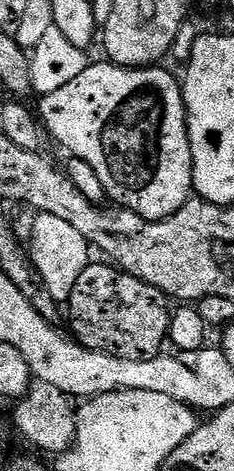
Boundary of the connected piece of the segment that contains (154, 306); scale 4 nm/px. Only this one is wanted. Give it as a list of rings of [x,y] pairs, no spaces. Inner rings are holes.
[[[102,263],[88,264],[85,274],[77,278],[77,286],[73,286],[69,301],[70,335],[92,353],[107,352],[125,360],[151,360],[160,355],[171,331],[168,297],[157,286],[149,286],[149,282],[130,276],[110,263]]]

